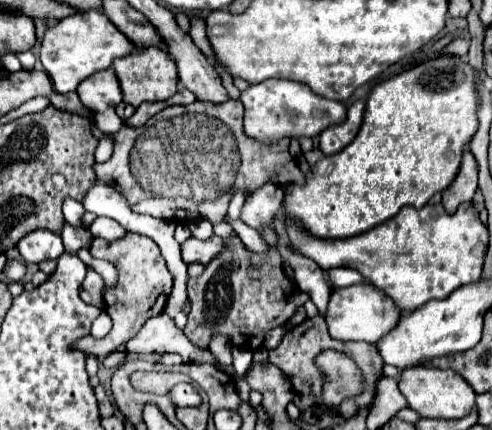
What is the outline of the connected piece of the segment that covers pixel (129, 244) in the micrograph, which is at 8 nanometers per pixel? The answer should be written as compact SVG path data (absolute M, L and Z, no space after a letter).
M128 233L120 241L94 239L90 253L94 257L110 261L118 269L116 285L104 293L106 311L114 321L112 331L104 339L94 339L89 334L88 337L80 339L78 345L76 345L84 353L96 355L98 359L102 359L102 357L110 355L112 351L116 351L118 345L130 341L138 333L138 329L146 323L146 319L150 319L150 317L154 317L154 315L164 311L168 295L172 291L172 275L170 275L170 271L166 267L166 261L164 261L158 245L150 237L144 237L144 235Z

